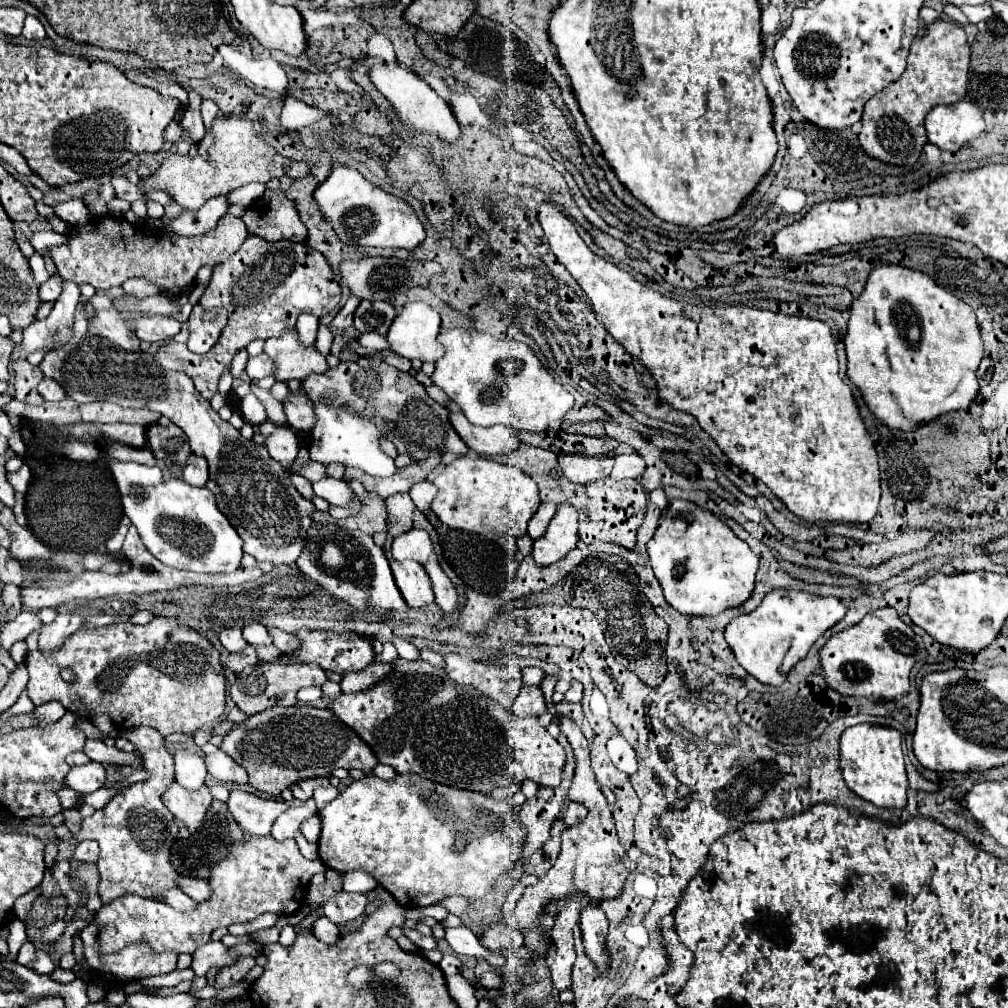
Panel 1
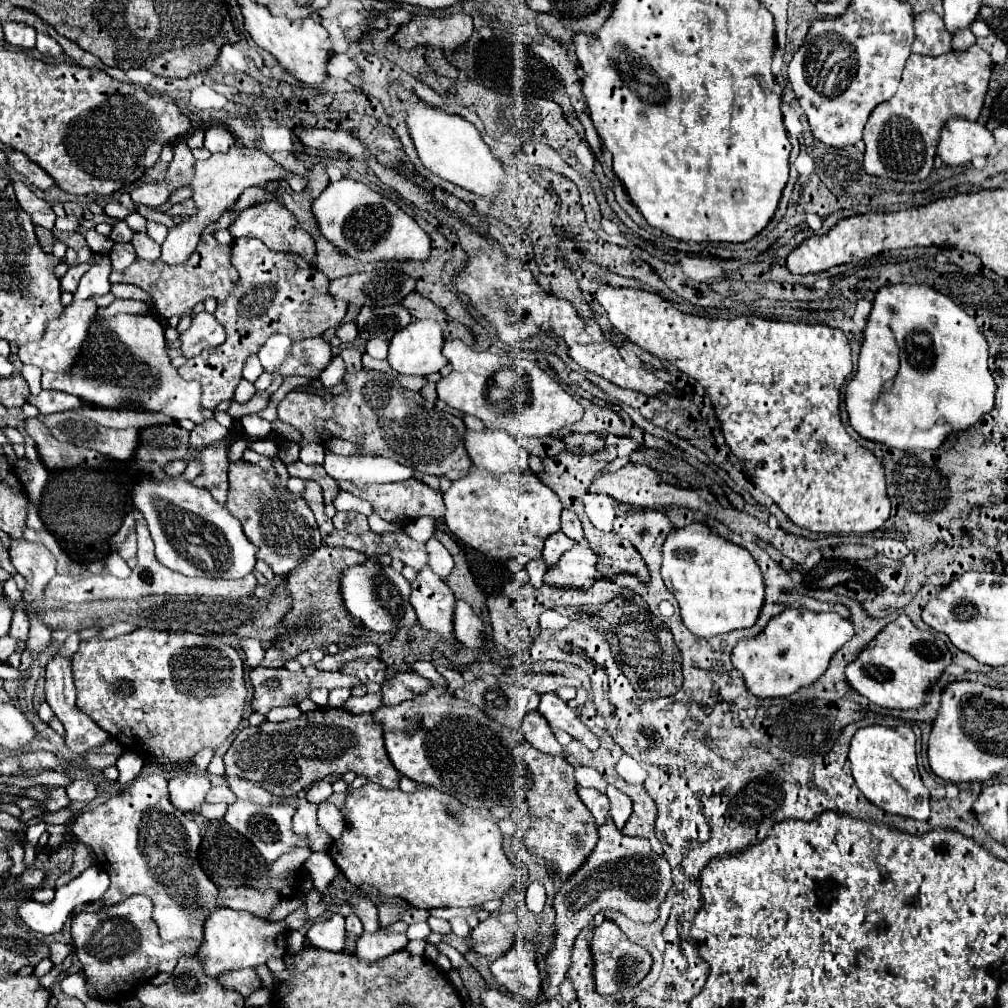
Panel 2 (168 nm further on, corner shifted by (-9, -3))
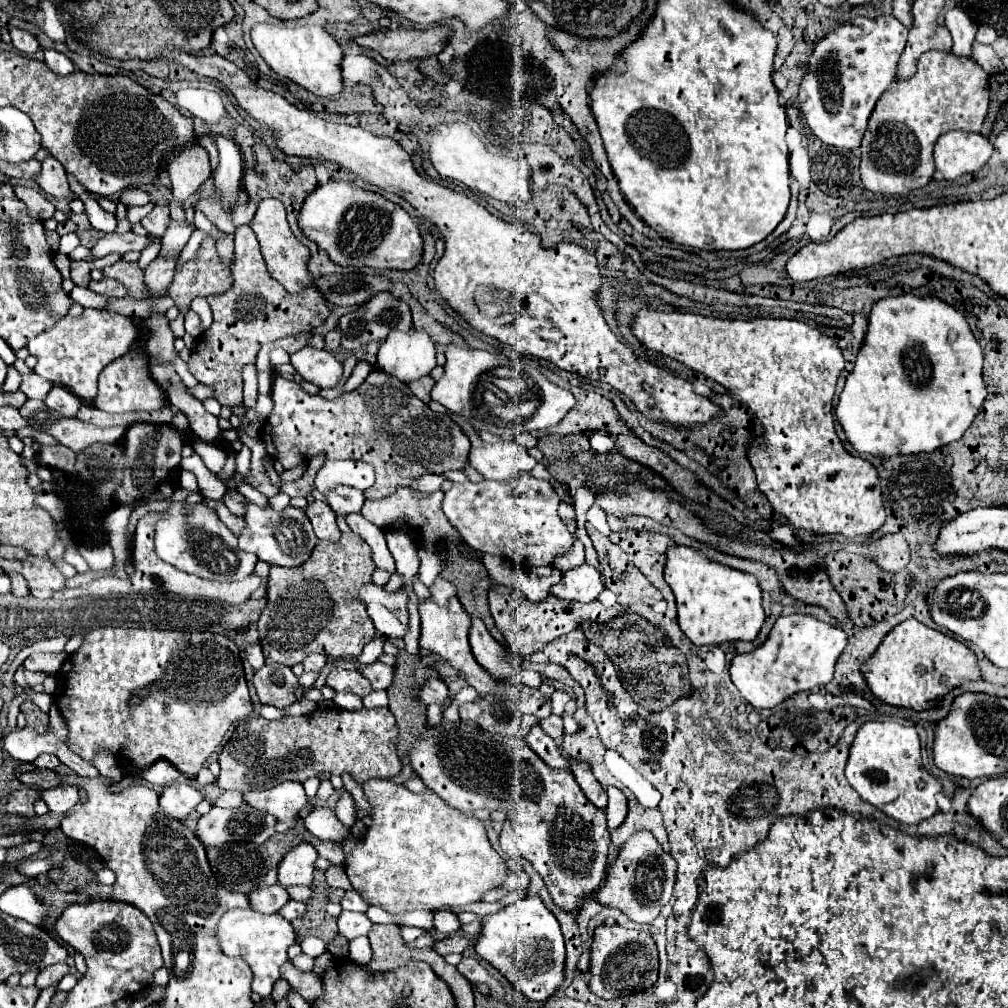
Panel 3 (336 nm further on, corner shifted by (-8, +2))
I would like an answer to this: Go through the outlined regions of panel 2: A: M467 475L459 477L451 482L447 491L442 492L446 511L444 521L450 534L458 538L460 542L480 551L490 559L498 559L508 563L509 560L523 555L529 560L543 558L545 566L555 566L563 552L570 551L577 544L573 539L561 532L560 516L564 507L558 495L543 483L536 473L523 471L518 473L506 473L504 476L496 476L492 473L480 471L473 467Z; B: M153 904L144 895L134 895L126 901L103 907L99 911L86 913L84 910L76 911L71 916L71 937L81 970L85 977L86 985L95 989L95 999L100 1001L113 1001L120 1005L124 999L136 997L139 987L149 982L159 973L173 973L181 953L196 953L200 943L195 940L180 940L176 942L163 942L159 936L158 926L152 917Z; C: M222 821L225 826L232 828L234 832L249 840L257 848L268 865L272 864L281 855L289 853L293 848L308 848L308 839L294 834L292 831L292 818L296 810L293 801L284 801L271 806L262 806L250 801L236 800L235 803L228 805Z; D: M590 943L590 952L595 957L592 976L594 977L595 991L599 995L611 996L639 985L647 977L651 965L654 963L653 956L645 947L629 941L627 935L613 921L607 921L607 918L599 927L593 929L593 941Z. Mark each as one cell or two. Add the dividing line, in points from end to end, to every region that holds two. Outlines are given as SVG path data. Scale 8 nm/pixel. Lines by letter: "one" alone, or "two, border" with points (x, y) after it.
A: two, border (560, 532), (551, 534), (544, 541), (542, 557)
B: one
C: one
D: one

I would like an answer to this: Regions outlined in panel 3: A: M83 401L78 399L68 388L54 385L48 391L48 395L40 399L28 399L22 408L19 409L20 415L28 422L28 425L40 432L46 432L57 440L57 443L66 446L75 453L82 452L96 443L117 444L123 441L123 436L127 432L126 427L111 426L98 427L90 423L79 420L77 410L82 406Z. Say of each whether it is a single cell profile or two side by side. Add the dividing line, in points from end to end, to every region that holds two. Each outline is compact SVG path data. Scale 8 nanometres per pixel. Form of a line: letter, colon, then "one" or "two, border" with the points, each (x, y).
A: two, border (43, 400), (43, 403), (51, 410), (56, 410), (62, 415), (75, 416)

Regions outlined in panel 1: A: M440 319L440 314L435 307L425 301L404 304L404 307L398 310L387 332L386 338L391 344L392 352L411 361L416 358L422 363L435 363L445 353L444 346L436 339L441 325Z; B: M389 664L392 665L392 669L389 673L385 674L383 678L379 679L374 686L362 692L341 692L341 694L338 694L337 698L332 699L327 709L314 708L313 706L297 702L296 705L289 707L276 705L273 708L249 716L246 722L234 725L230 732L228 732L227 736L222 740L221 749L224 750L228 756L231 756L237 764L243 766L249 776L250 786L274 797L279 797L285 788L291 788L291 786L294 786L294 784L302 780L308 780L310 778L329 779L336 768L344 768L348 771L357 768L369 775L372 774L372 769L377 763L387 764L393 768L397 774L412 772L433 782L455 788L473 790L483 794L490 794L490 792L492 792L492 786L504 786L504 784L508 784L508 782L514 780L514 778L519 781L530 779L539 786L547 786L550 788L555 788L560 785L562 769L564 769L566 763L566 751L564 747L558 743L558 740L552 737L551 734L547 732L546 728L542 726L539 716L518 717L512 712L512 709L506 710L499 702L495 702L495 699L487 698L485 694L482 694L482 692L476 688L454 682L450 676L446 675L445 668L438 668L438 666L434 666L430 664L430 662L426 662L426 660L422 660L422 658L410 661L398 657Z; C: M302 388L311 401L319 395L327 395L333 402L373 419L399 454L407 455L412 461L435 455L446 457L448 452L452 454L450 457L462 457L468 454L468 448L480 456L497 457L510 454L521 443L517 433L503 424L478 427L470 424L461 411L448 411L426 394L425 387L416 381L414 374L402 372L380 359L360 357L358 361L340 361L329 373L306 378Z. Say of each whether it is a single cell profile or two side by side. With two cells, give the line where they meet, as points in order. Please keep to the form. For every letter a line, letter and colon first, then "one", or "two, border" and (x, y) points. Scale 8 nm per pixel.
A: one
B: two, border (326, 709), (356, 734), (373, 753), (378, 762)
C: two, border (449, 411), (447, 414), (449, 422), (468, 447)

